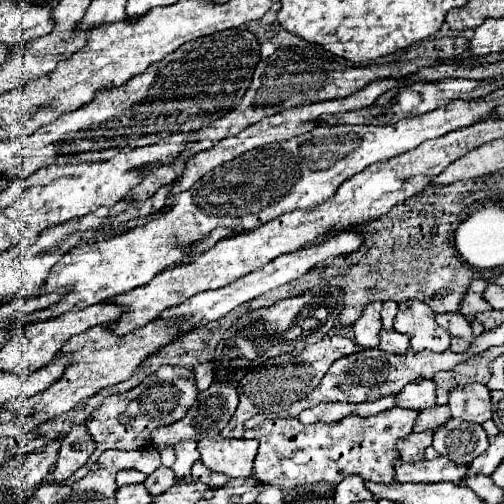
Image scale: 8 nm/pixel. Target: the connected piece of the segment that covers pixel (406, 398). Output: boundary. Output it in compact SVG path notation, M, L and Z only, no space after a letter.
M418 379L396 393L396 405L404 409L432 409L436 405L436 385L432 379Z

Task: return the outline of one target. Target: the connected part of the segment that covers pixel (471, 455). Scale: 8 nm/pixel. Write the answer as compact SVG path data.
M450 419L434 431L432 447L438 451L438 455L450 457L462 465L470 465L480 453L488 449L488 437L482 425Z

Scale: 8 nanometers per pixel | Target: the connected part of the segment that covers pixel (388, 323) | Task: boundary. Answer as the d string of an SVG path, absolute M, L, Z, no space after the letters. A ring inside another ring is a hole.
M384 301L384 307L382 307L382 323L386 329L392 327L392 321L394 321L394 315L398 311L398 303L396 301Z

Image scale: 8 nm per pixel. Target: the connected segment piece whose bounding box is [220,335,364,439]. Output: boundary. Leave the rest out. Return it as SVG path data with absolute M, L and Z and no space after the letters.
M326 335L324 339L320 339L318 343L314 345L308 345L302 355L280 355L280 357L272 357L268 359L268 365L262 367L258 373L248 373L240 385L238 385L238 393L240 393L240 405L234 413L234 417L228 421L228 425L222 429L222 437L228 437L228 439L240 439L242 433L244 433L244 423L256 415L256 413L278 413L280 409L286 409L288 405L292 405L294 401L300 401L304 399L308 393L312 393L324 373L328 371L328 367L344 357L344 355L352 355L352 353L358 353L362 351L364 347L356 345L354 339L350 337L344 337L344 335Z

